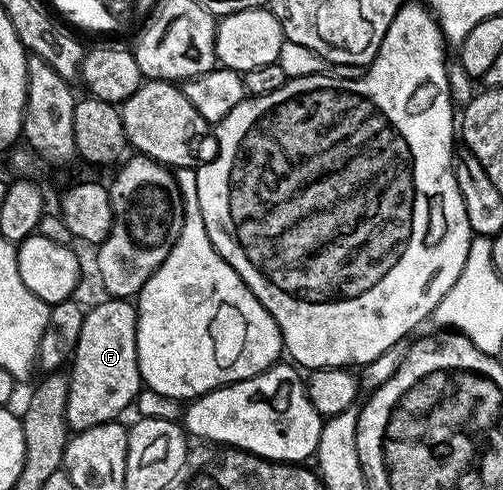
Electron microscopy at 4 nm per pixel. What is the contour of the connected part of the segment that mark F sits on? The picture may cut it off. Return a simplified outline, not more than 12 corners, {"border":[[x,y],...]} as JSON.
{"border":[[104,300],[73,343],[67,411],[115,421],[141,391],[137,311]]}

